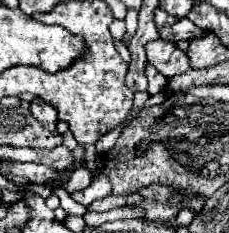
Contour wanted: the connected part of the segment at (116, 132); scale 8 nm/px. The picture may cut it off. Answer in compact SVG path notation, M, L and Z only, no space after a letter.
M122 123L115 128L113 128L111 131L103 135L95 144L97 153L99 154L105 154L105 152L108 152L115 146L115 143L117 139L119 138L122 130L129 125L128 123Z

